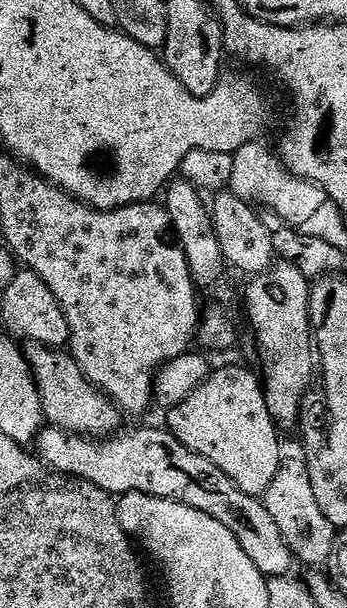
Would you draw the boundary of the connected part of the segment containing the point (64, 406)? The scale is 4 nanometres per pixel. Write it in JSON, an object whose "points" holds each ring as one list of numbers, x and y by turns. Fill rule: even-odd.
{"points":[[39,345,27,346,24,352,39,391,43,417,49,426,87,437,109,437,123,426,118,406,86,379,73,354]]}

